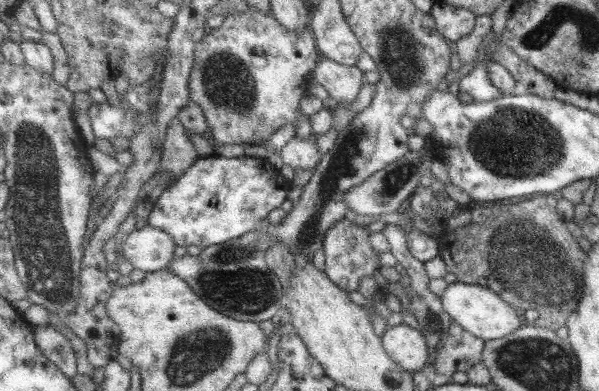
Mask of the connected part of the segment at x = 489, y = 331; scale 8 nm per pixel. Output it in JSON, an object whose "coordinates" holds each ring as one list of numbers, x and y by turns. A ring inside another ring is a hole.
{"coordinates":[[456,281,454,284,447,285,440,297,440,303,453,321,473,336,484,341,503,338,522,325,517,312,507,302,497,298,497,294,484,286,467,285]]}

